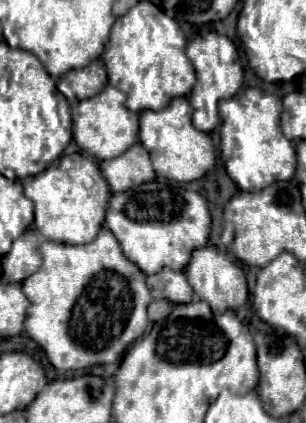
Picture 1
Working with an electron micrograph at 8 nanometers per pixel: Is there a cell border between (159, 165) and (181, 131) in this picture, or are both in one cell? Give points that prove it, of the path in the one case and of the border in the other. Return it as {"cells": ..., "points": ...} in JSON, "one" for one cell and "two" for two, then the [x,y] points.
{"cells":"one","points":[[172,156]]}

